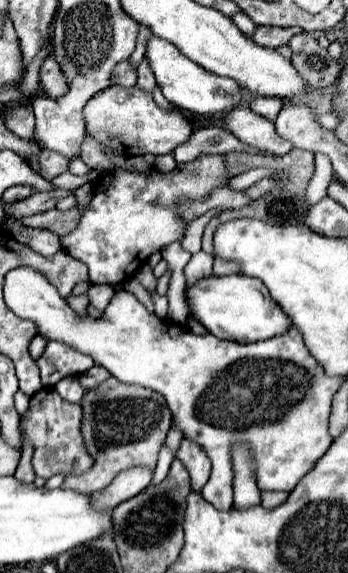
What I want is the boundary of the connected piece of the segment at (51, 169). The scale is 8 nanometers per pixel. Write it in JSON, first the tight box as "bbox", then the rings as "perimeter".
{"bbox":[39,148,71,180],"perimeter":[[[47,148],[39,150],[39,174],[45,180],[53,180],[55,176],[67,172],[69,170],[69,162],[71,162],[71,158],[61,156],[61,154],[53,152],[53,150],[47,150]]]}

